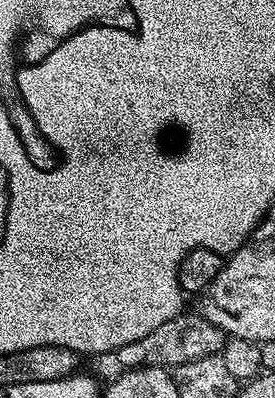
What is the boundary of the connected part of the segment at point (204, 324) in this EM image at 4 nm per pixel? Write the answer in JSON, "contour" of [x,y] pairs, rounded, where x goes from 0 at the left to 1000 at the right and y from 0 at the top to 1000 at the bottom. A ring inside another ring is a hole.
{"contour":[[[665,781],[640,789],[611,812],[582,812],[582,822],[524,842],[524,852],[495,852],[480,862],[451,862],[451,872],[338,889],[324,935],[360,960],[415,957],[440,937],[524,922],[582,922],[622,932],[647,927],[669,912],[698,912],[713,902],[756,902],[796,894],[822,869],[822,834],[785,812],[756,812],[716,781]]]}

